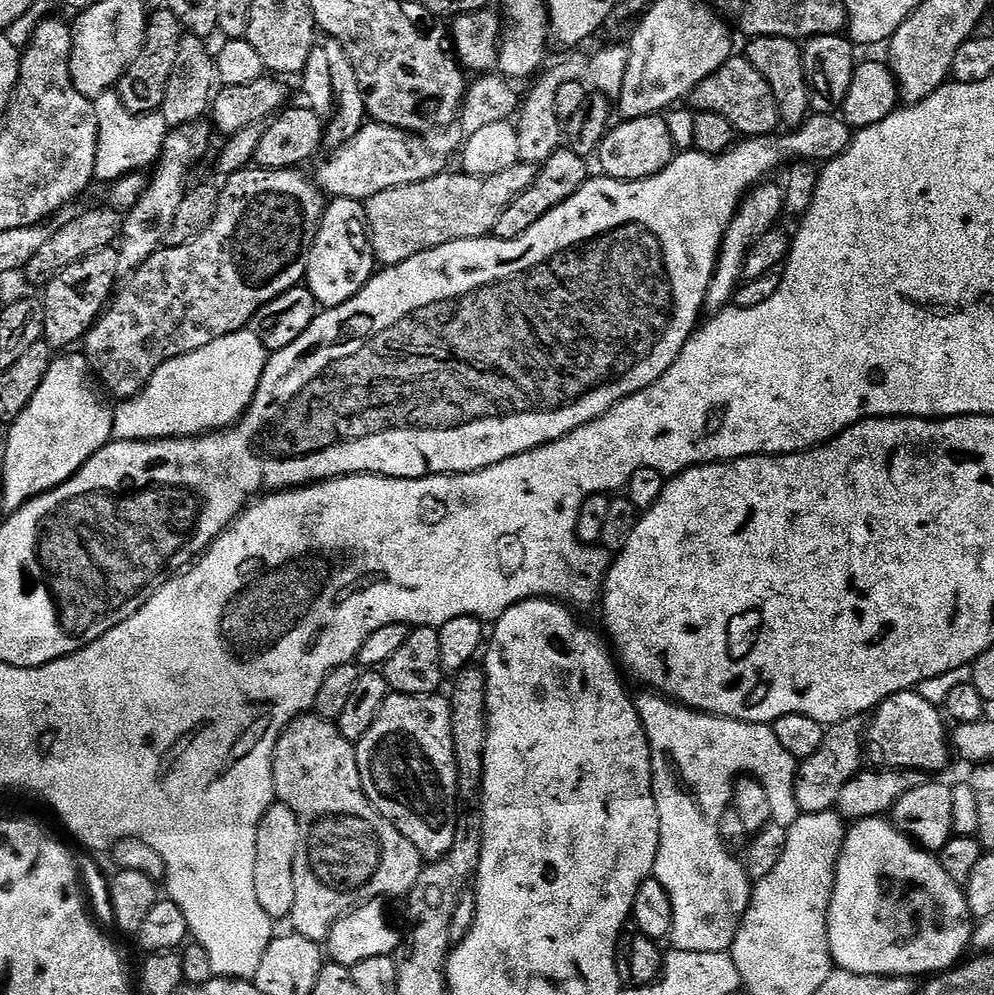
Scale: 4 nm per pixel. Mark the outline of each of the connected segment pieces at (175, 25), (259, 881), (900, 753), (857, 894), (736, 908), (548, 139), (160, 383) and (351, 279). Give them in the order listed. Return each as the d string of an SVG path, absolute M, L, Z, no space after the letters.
M160 6L157 12L153 11L148 17L146 38L142 42L142 50L130 62L120 79L118 91L122 98L122 106L134 114L158 112L166 98L166 82L170 82L170 70L174 70L174 58L178 58L178 46L182 29L178 18L167 6Z
M279 802L272 804L258 826L258 850L254 854L254 894L258 894L258 903L274 922L287 921L292 915L294 862L299 850L300 827L294 810Z
M916 690L899 692L890 698L886 698L874 709L871 717L872 725L866 728L866 740L870 745L870 752L877 756L881 765L890 768L909 768L911 772L927 772L935 774L940 772L948 764L950 757L950 728L946 723L946 716L937 705L931 704Z
M891 819L857 820L844 833L828 911L828 941L837 969L863 976L924 978L955 968L972 943L974 917L965 889L942 870L939 859L909 840Z
M644 690L641 696L635 697L636 709L640 715L642 726L646 730L646 738L648 745L652 751L652 793L654 794L654 802L658 806L658 830L660 837L658 838L658 852L656 861L654 862L654 870L652 876L658 882L662 882L662 886L666 890L666 894L670 896L670 906L672 907L672 935L670 937L671 947L675 950L690 950L694 954L718 954L719 952L727 952L731 949L734 938L738 934L738 926L742 922L742 918L748 909L748 903L752 897L753 881L748 879L743 863L739 859L736 860L730 849L724 845L722 838L718 834L718 822L722 818L724 812L729 811L732 802L732 788L736 785L737 780L741 776L747 774L766 786L766 794L770 797L770 810L772 811L772 823L788 828L799 816L801 810L798 806L798 798L794 794L794 786L796 785L796 777L798 775L798 762L790 754L790 750L786 750L782 746L782 742L778 742L778 734L774 734L771 724L751 724L750 722L742 722L741 720L731 720L725 716L712 716L709 712L698 712L695 708L688 708L663 694L657 694L652 690Z
M574 50L567 53L566 58L551 67L549 65L531 85L532 90L528 96L525 95L516 120L516 133L518 134L518 154L521 163L544 164L561 147L564 138L563 123L557 118L554 110L555 95L558 94L558 87L564 86L567 82L587 83L589 76L589 60L587 53Z
M245 330L226 334L226 338L218 338L218 342L202 346L202 350L166 362L137 396L115 405L113 437L118 440L172 440L175 436L203 436L213 430L231 428L247 412L269 355L254 333Z
M333 199L325 207L318 234L310 246L306 287L314 294L321 309L337 308L358 295L377 271L378 261L368 241L364 222L364 205L359 200Z

